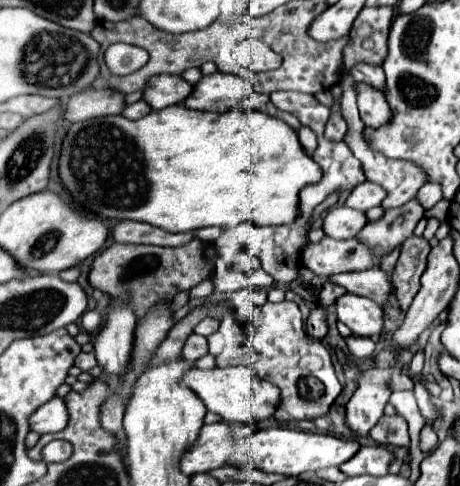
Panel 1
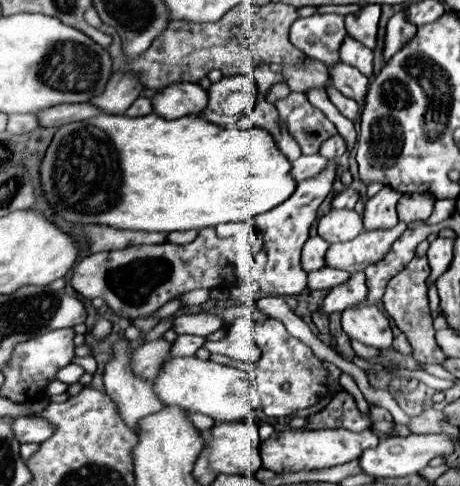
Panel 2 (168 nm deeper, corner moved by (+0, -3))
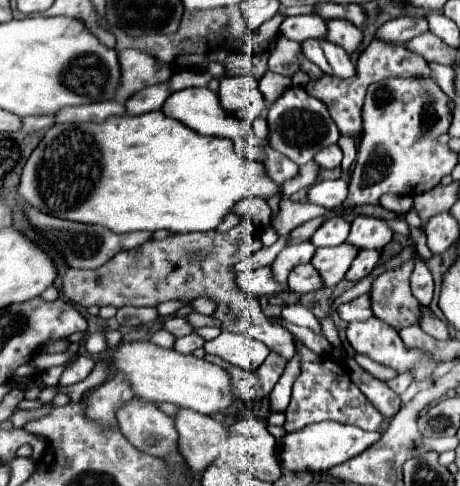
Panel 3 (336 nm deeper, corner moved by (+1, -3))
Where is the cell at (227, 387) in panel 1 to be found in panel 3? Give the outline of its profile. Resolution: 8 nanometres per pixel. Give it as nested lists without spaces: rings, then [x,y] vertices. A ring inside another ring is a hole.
[[[131,341],[121,343],[113,353],[113,363],[117,371],[125,373],[127,381],[131,383],[137,397],[155,401],[155,403],[173,403],[183,409],[193,409],[201,415],[215,415],[231,407],[239,397],[229,381],[229,373],[205,359],[195,355],[181,355],[173,349],[157,347],[149,341]]]

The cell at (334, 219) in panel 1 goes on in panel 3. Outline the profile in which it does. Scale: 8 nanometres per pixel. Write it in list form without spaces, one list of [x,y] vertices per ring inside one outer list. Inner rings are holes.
[[[329,217],[315,231],[315,235],[311,237],[311,243],[315,247],[335,247],[335,245],[341,245],[347,239],[349,229],[351,229],[351,223],[345,217]]]

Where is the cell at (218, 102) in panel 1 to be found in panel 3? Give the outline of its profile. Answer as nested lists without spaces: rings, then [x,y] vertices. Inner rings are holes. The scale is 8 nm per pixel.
[[[253,75],[239,77],[223,77],[219,85],[219,101],[221,107],[229,113],[245,121],[253,121],[265,111],[265,101],[257,89],[257,79]]]

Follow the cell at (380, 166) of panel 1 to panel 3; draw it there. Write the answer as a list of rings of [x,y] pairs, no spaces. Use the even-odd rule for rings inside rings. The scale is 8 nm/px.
[[[355,217],[351,223],[351,233],[347,237],[349,243],[361,249],[383,249],[393,237],[389,225],[377,217]]]

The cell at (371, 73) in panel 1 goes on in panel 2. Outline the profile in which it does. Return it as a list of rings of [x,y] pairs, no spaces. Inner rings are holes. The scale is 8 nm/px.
[[[346,35],[344,43],[340,45],[340,59],[348,65],[358,67],[366,77],[372,75],[372,51],[350,35]]]

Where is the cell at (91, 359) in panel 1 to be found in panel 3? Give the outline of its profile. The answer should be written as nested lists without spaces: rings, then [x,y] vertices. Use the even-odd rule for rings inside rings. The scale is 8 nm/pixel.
[[[77,357],[61,375],[61,381],[59,385],[73,385],[73,383],[79,383],[83,381],[91,369],[95,367],[95,361],[91,357]]]

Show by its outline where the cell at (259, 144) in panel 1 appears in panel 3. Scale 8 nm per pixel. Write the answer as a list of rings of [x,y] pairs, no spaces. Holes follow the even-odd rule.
[[[161,111],[137,117],[109,117],[103,123],[53,125],[25,163],[19,183],[19,195],[31,203],[31,207],[59,219],[97,223],[115,233],[159,229],[175,233],[211,231],[217,229],[241,199],[251,195],[271,199],[279,191],[281,185],[267,175],[265,165],[239,155],[231,139],[199,135],[177,119],[165,117]]]

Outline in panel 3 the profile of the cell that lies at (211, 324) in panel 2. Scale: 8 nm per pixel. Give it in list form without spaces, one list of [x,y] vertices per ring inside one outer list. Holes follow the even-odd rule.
[[[171,317],[171,319],[165,321],[163,327],[165,327],[169,333],[173,333],[175,337],[183,337],[183,335],[189,335],[189,333],[195,331],[185,317]]]

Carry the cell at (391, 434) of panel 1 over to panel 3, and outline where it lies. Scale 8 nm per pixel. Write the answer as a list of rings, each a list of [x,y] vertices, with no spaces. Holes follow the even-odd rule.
[[[295,341],[295,345],[301,349],[301,375],[293,385],[293,395],[291,395],[291,403],[285,411],[287,421],[285,421],[285,431],[299,431],[307,425],[311,425],[313,421],[337,421],[337,423],[345,423],[345,425],[353,425],[353,405],[361,405],[359,409],[359,419],[361,419],[361,427],[366,431],[380,430],[383,423],[383,415],[371,405],[371,401],[359,391],[359,387],[351,381],[351,377],[347,375],[347,371],[343,369],[341,363],[337,363],[335,359],[331,359],[329,355],[315,355],[313,351],[309,351],[307,347],[303,347],[301,343]]]

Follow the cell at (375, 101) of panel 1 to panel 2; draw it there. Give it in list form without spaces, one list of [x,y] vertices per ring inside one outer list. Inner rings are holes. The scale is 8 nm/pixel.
[[[336,63],[332,71],[328,71],[330,83],[346,97],[354,97],[360,105],[364,105],[366,99],[366,89],[368,89],[368,77],[356,71],[356,67],[346,65],[346,63]]]

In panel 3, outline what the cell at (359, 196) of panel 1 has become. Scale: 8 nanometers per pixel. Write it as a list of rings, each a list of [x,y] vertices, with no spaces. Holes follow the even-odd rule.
[[[343,179],[319,181],[309,189],[309,201],[327,209],[341,207],[345,199],[347,199],[347,181]]]

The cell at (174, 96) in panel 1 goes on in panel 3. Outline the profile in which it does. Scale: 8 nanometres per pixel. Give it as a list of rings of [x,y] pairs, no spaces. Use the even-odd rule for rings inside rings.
[[[191,87],[191,89],[183,89],[177,93],[171,93],[169,99],[163,105],[163,113],[167,117],[173,117],[177,121],[181,121],[183,125],[187,125],[189,129],[201,133],[201,135],[213,135],[213,137],[227,137],[233,141],[243,141],[249,133],[251,133],[251,123],[243,123],[243,119],[235,119],[231,115],[227,115],[217,99],[217,93],[209,91],[207,87]]]

